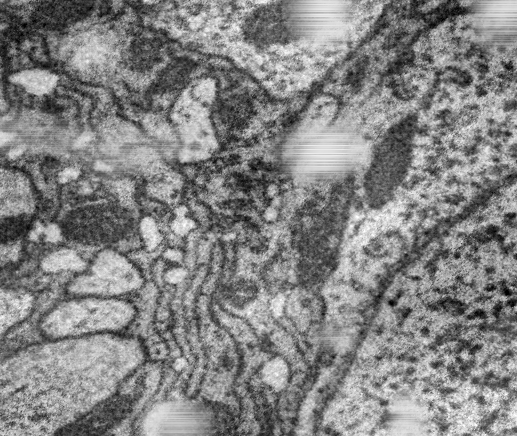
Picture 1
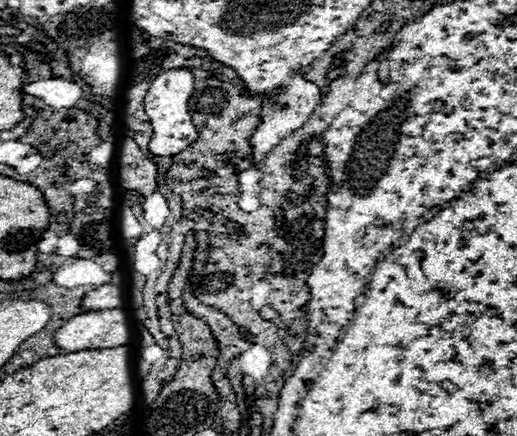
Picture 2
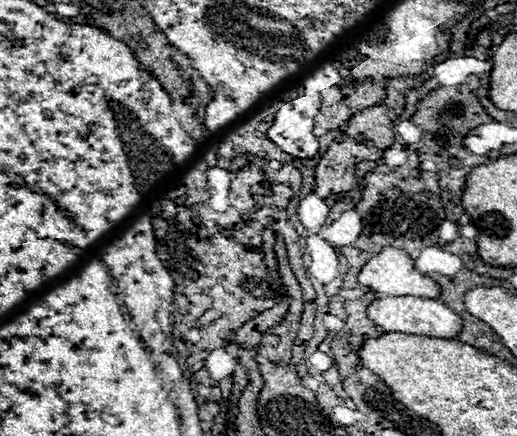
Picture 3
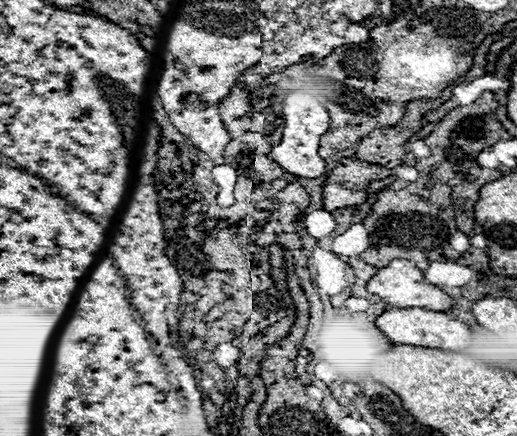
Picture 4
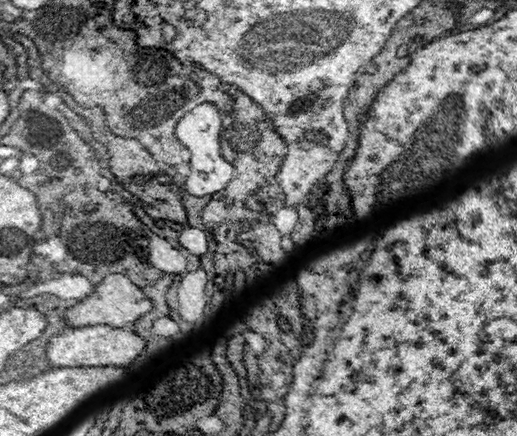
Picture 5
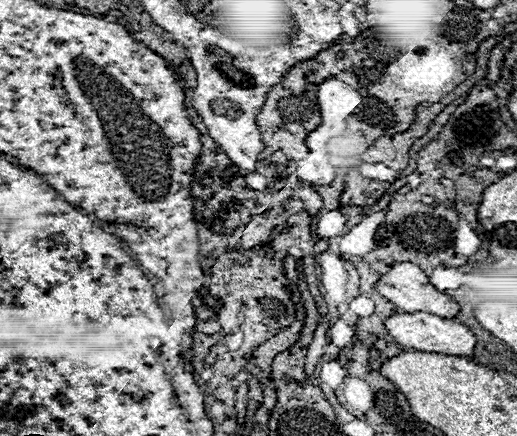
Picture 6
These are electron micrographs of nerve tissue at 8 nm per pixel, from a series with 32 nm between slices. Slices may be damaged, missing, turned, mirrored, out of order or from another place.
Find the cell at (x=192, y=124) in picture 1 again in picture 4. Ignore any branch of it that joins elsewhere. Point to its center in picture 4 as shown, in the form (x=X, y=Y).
(x=305, y=121)

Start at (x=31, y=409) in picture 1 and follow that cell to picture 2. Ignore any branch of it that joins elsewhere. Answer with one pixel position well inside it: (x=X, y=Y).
(x=29, y=421)

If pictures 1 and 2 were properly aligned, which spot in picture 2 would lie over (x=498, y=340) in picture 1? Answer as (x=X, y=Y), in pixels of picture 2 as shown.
(x=489, y=328)

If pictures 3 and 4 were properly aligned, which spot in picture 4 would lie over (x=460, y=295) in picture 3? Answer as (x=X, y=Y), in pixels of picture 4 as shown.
(x=468, y=306)

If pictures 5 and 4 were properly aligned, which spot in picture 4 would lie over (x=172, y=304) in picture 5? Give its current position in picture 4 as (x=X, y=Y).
(x=350, y=282)

